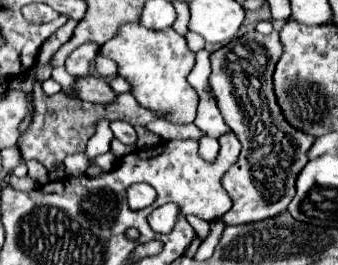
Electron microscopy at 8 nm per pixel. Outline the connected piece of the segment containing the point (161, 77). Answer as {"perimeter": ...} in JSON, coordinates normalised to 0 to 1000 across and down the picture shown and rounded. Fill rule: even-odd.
{"perimeter":[[[370,91],[317,166],[299,174],[299,204],[346,242],[346,279],[382,309],[388,355],[423,408],[506,468],[577,460],[589,362],[553,309],[553,287],[577,249],[577,211],[553,181],[547,143],[512,106],[441,113],[417,91]]]}

